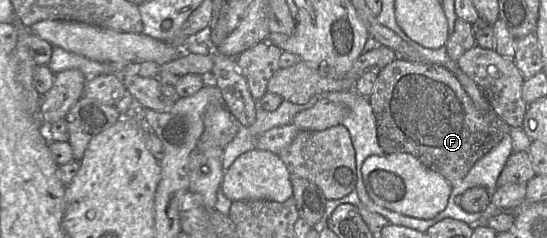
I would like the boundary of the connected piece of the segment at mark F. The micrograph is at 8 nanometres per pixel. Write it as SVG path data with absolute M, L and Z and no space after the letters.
M394 59L378 71L369 103L376 120L378 143L385 154L406 153L440 174L452 186L460 183L473 165L508 134L511 127L492 109L481 113L456 76L439 64Z

